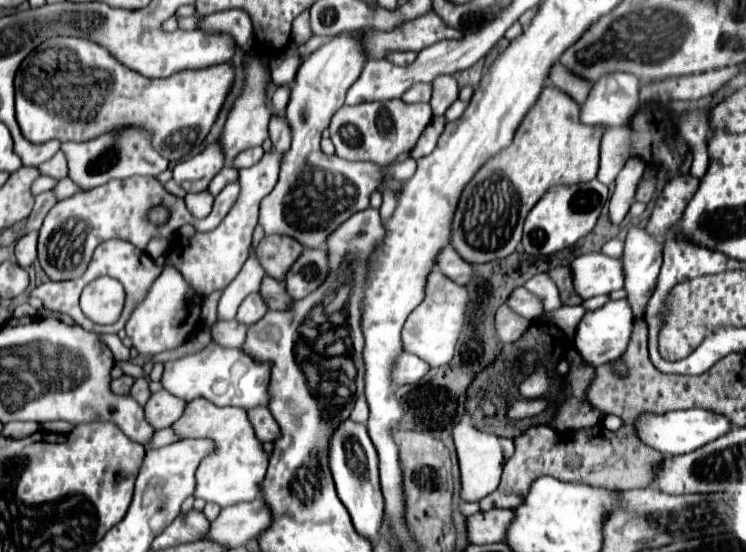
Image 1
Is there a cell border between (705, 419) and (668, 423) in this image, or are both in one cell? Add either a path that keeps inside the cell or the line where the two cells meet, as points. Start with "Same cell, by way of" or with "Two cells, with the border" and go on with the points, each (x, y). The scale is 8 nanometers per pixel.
Same cell, by way of (688, 428)

